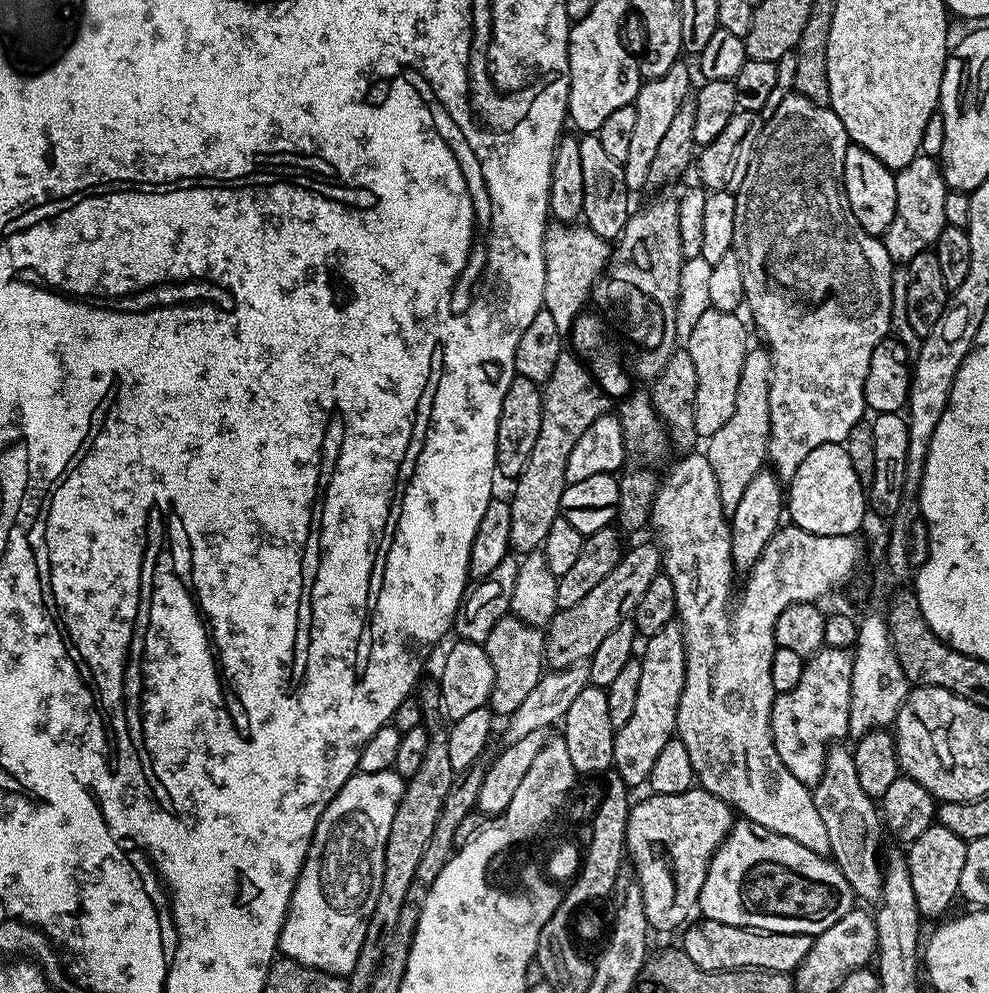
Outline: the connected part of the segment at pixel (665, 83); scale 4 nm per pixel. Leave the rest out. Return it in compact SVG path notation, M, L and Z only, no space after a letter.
M684 62L670 66L670 70L662 74L662 78L644 80L641 83L635 102L638 119L634 125L634 134L630 138L630 150L623 165L629 193L636 194L640 187L643 189L647 185L650 162L654 158L654 153L658 151L658 146L662 142L662 137L666 135L674 114L678 114L678 106L682 106L688 95L688 68Z

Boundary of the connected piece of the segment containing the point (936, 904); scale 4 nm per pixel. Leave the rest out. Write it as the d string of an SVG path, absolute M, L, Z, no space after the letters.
M939 822L933 823L913 844L907 845L906 859L910 870L910 883L914 885L914 898L918 898L921 917L940 916L960 896L962 866L966 866L968 845L954 830L946 830Z

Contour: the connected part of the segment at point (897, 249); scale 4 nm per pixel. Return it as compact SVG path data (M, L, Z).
M915 156L905 168L896 172L896 209L894 222L882 237L886 250L894 262L907 262L914 254L929 251L935 245L938 234L946 227L946 194L950 191L944 182L944 174L933 157Z

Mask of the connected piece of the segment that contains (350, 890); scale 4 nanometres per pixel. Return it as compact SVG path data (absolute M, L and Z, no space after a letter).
M394 770L378 774L357 771L326 806L322 818L318 818L318 826L312 835L300 877L296 879L288 913L280 931L279 951L287 959L335 976L347 977L354 970L362 950L362 938L366 938L370 914L374 914L374 906L382 890L384 851L398 802L404 796L405 783L405 777L399 776Z

